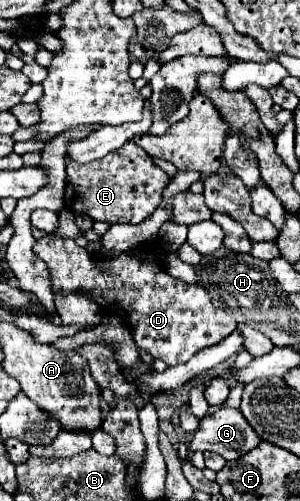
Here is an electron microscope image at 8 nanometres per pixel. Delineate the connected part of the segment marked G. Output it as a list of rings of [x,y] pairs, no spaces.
[[[221,408],[205,416],[193,434],[191,450],[215,452],[227,462],[237,460],[259,444],[257,432],[247,424],[243,414],[233,408]]]

